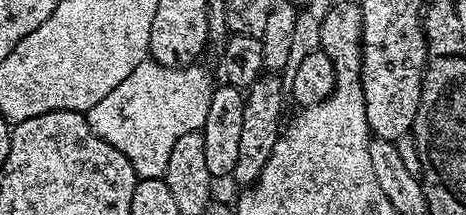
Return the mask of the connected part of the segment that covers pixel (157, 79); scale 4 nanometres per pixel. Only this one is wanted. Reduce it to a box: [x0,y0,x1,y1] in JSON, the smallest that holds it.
[89,59,215,179]

